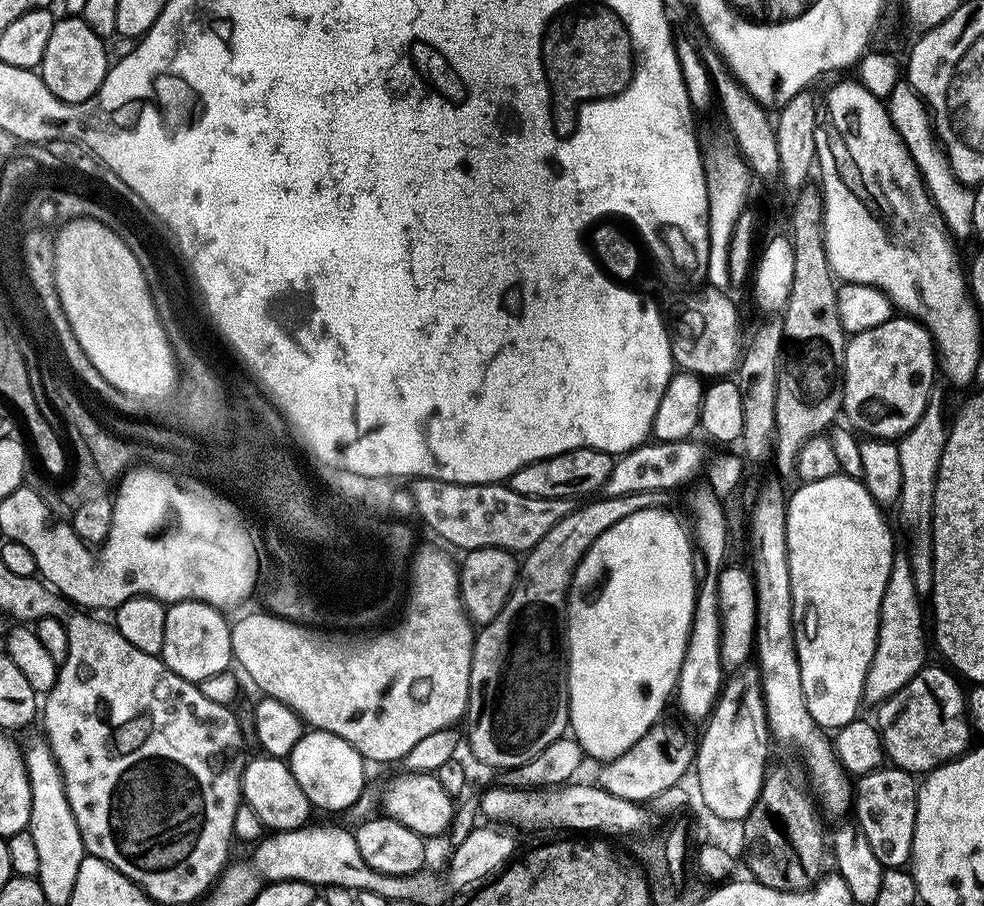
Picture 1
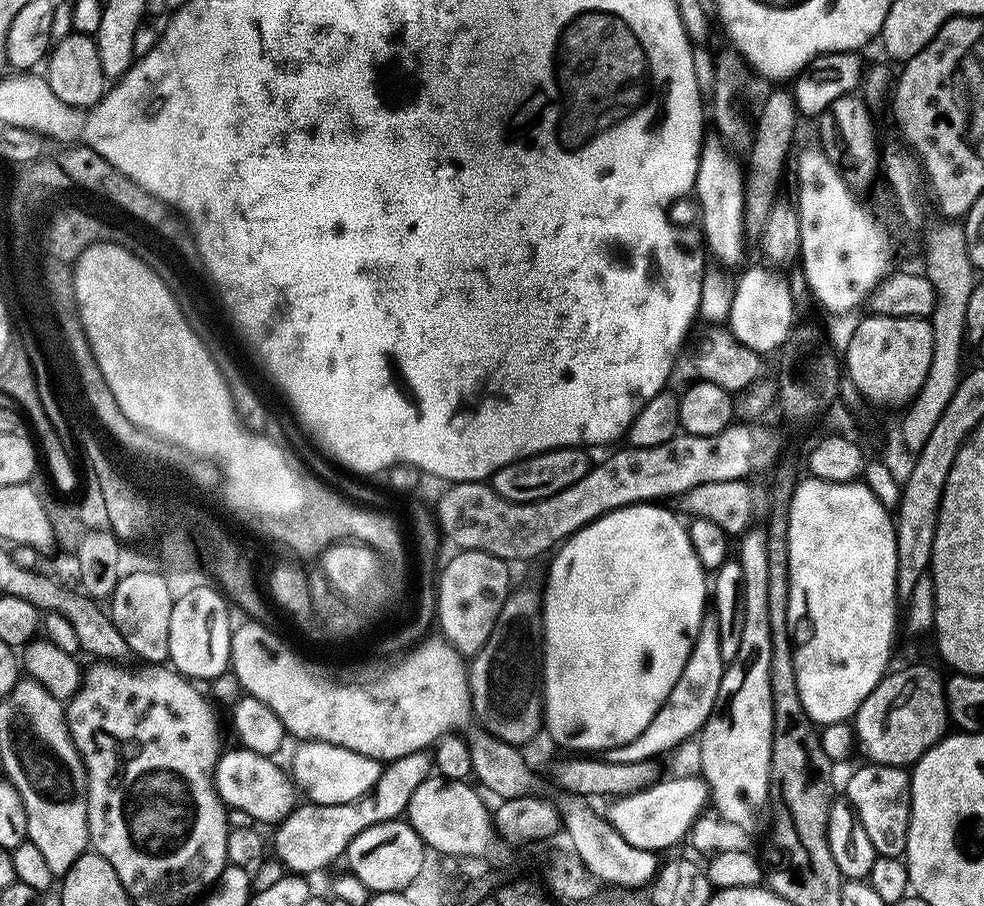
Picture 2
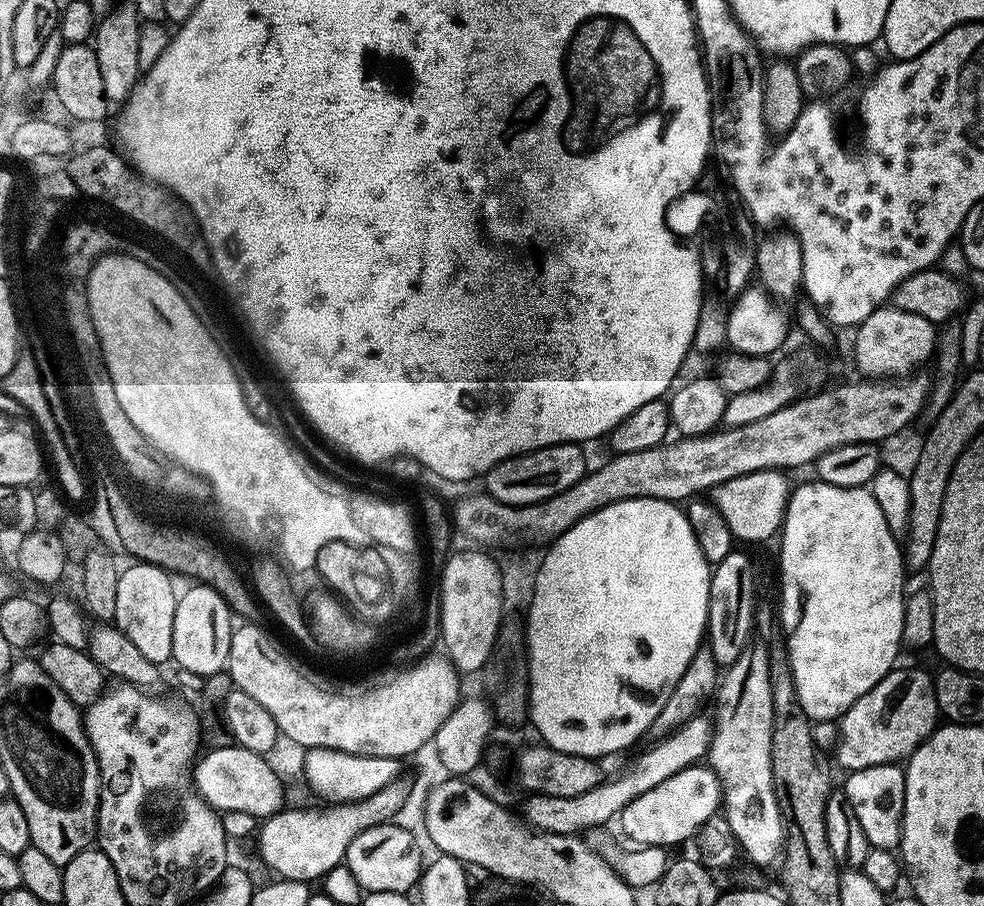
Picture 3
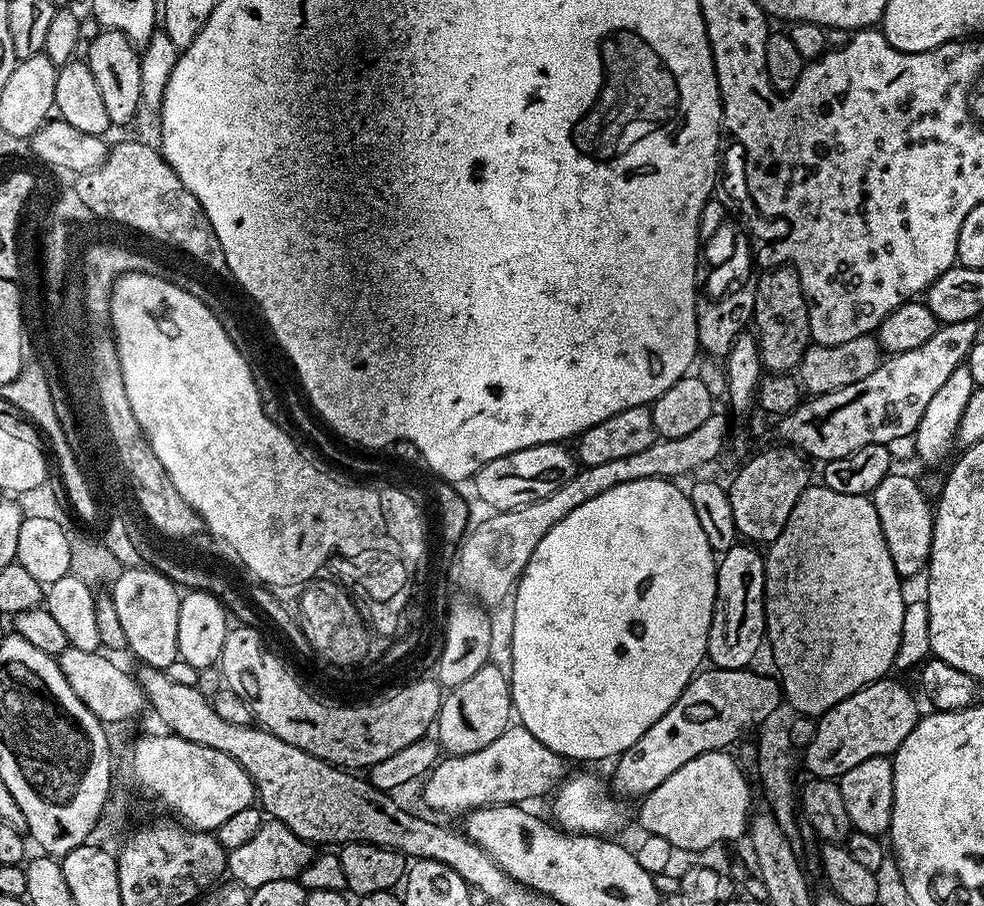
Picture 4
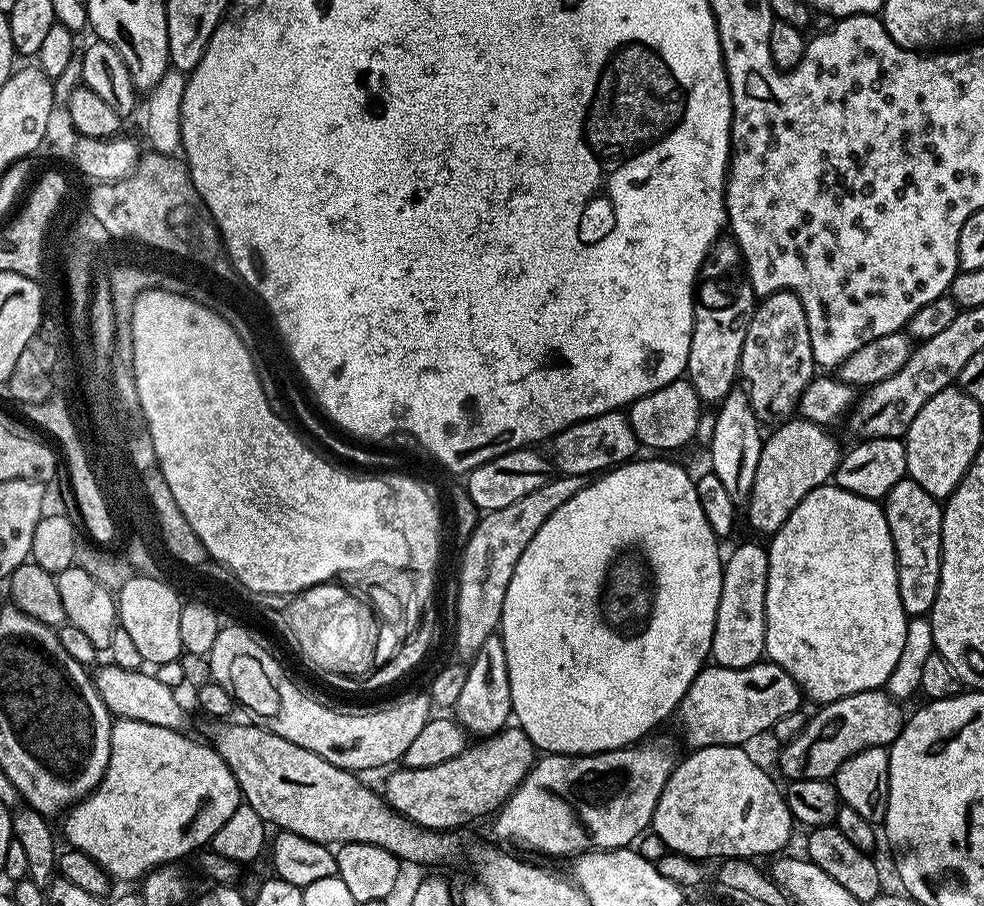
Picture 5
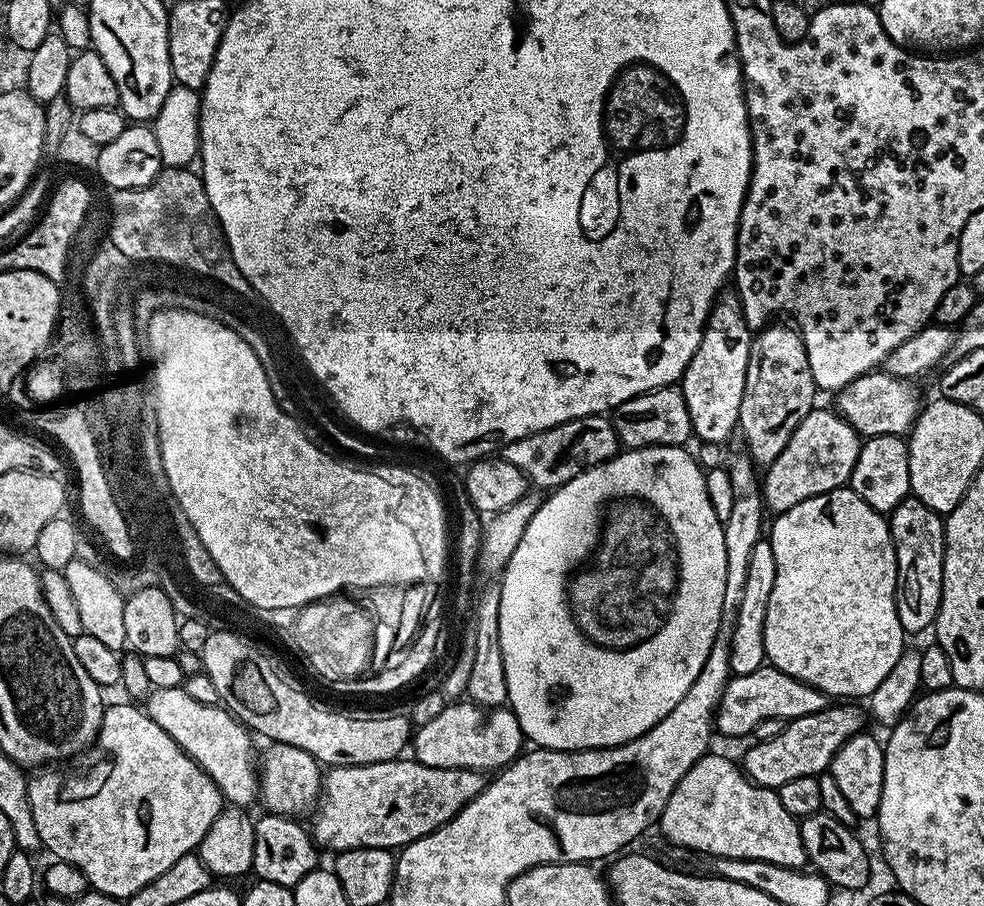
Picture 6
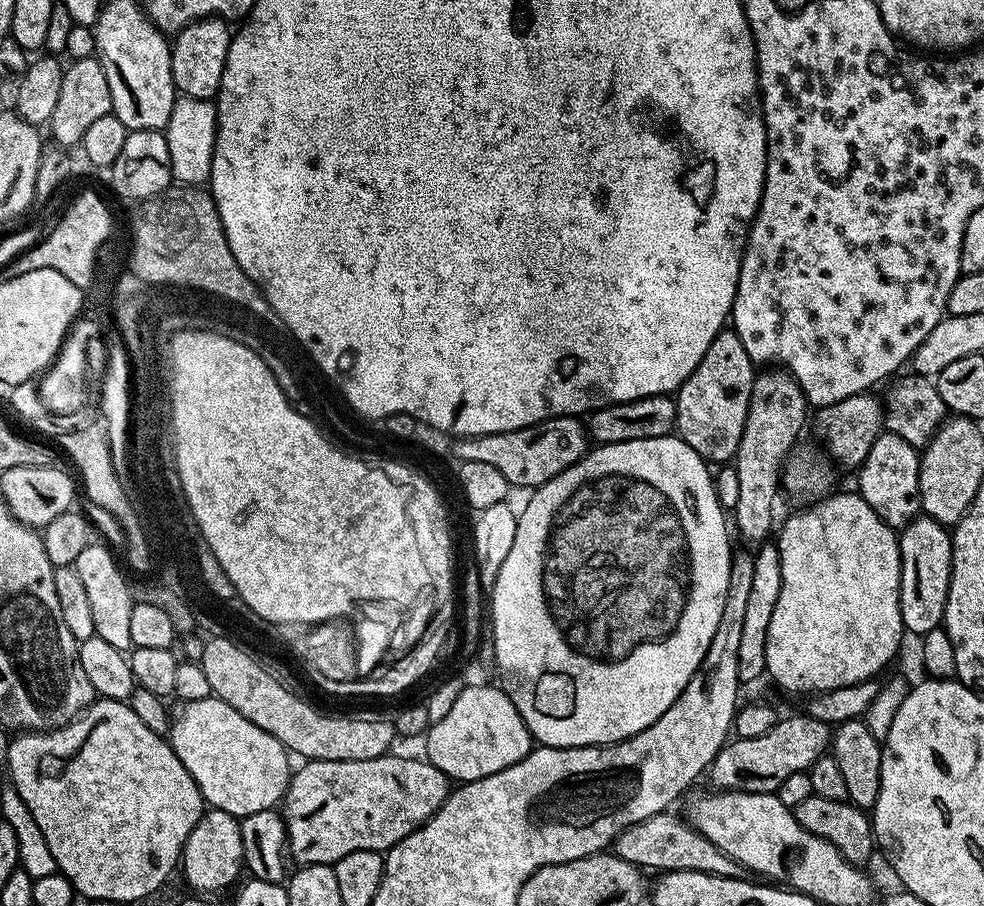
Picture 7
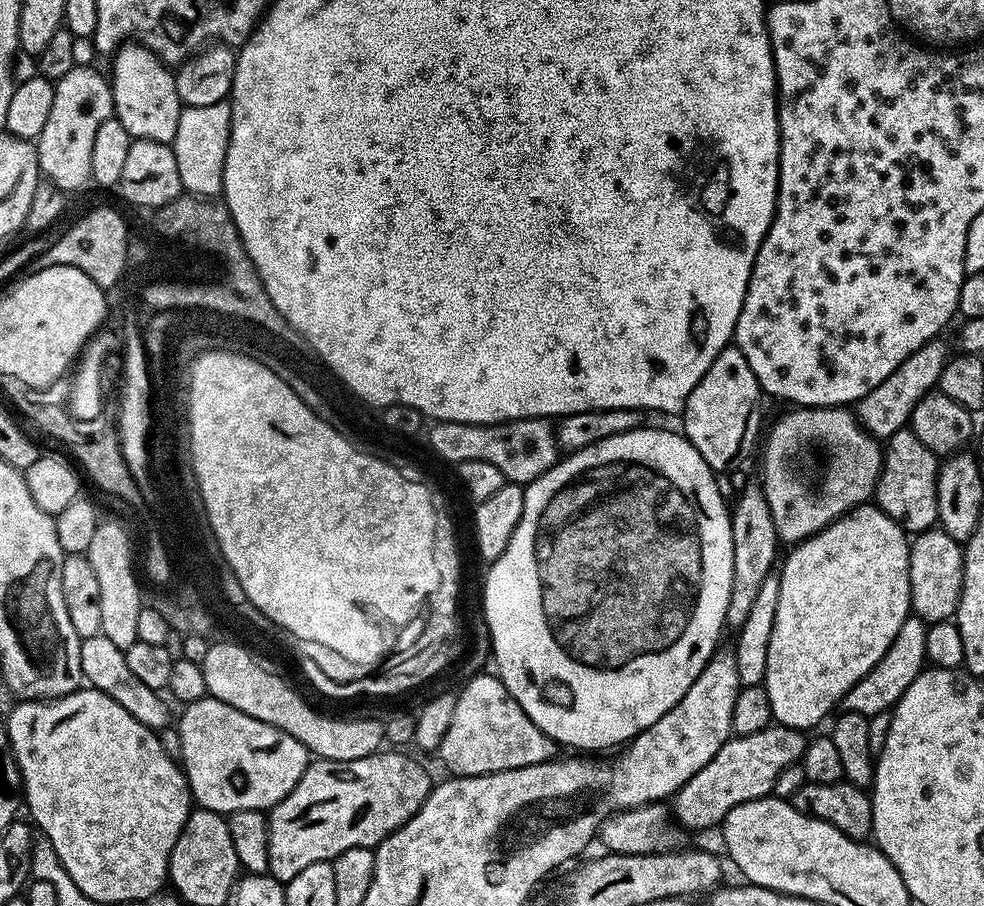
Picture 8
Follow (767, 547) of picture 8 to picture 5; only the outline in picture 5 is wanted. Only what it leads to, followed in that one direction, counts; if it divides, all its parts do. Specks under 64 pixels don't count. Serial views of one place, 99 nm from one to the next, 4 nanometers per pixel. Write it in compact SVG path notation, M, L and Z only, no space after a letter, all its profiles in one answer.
M775 292L763 297L752 309L746 342L742 342L739 374L742 390L750 398L750 406L761 425L775 426L793 419L806 386L817 372L810 326L800 299L792 292Z

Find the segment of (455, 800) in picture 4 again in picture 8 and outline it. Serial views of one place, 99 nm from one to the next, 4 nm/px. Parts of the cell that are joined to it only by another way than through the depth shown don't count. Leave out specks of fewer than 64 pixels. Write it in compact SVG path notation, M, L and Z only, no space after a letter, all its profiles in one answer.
M381 750L372 756L350 762L313 759L302 774L298 786L282 798L275 808L267 813L268 841L270 842L270 866L268 872L281 882L292 880L306 866L319 860L333 861L338 854L351 848L375 849L390 834L410 822L414 814L426 802L434 787L434 780L416 760L403 756L400 750Z

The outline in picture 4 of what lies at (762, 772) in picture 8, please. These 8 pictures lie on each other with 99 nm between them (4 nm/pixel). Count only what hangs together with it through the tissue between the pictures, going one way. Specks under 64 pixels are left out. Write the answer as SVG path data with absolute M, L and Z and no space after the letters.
M881 678L859 688L819 717L816 734L802 752L813 777L839 778L866 758L891 757L906 742L906 734L914 730L922 712L916 709L911 690L892 679Z

